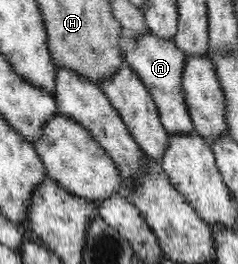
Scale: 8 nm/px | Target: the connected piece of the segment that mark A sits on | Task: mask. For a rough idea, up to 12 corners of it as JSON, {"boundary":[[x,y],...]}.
{"boundary":[[150,31],[124,51],[166,131],[190,133],[186,54]]}

